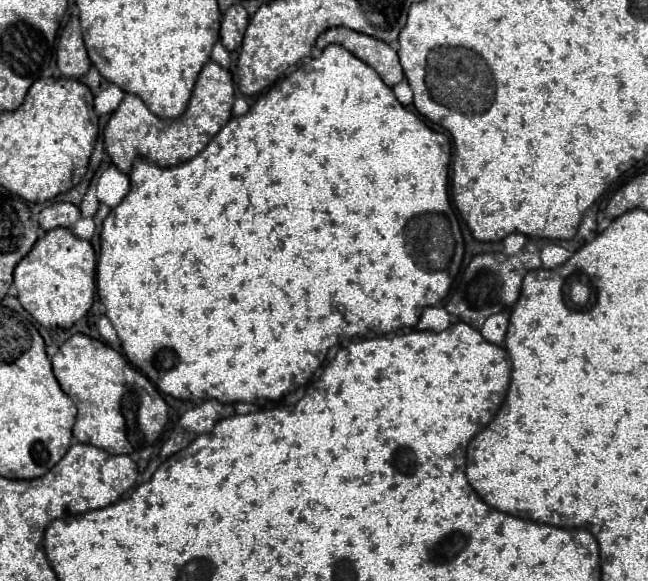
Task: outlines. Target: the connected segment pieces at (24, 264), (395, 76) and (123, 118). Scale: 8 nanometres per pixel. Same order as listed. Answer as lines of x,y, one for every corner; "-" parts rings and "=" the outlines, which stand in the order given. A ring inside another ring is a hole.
66,227
48,231
16,265
14,285
20,305
44,327
72,327
92,307
96,295
96,252
89,241
74,237
=
332,27
332,29
326,29
318,37
316,45
320,49
324,49
330,43
346,47
350,53
360,57
364,63
372,65
378,71
378,75
384,79
384,83
390,87
398,85
404,79
404,71
398,61
398,53
388,43
384,43
376,37
358,33
348,27
=
208,61
198,75
188,109
178,119
162,119
150,115
148,107
144,107
144,101
138,95
128,93
118,111
104,127
106,151
110,153
114,165
120,167
124,173
130,173
133,161
139,155
148,161
154,161
160,167
180,165
192,159
194,153
200,153
200,149
204,149
204,145
208,145
208,141
232,119
232,105
234,105
234,81
230,71
218,65
216,61

